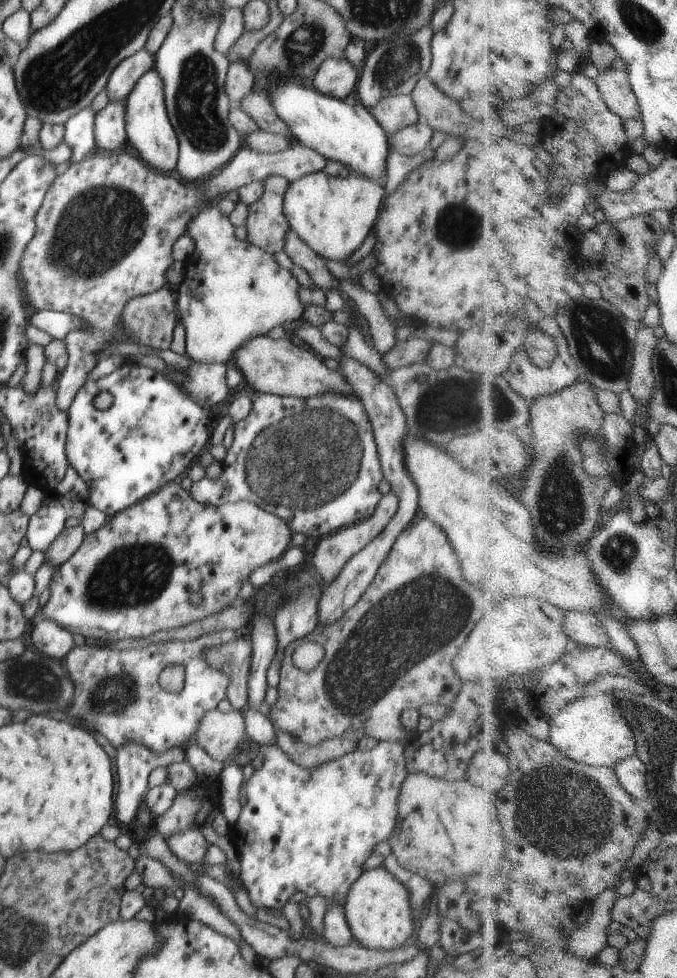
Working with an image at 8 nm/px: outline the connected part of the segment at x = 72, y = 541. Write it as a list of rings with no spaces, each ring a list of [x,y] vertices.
[[[81,524],[65,528],[56,540],[48,546],[44,552],[45,560],[52,564],[52,568],[58,568],[64,564],[84,542],[85,531]]]

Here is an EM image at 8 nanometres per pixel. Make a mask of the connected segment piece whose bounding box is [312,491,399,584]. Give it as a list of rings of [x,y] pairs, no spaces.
[[[390,491],[387,494],[381,495],[380,502],[374,511],[374,514],[366,520],[358,521],[352,526],[344,527],[336,532],[330,533],[316,543],[313,550],[312,566],[318,568],[318,573],[323,577],[325,583],[331,583],[337,579],[339,572],[345,567],[346,562],[352,558],[357,552],[360,552],[367,544],[370,544],[376,536],[386,528],[386,525],[394,518],[398,510],[398,497]]]

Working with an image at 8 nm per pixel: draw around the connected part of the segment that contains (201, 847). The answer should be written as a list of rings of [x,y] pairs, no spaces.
[[[192,828],[186,832],[176,832],[165,840],[168,848],[180,860],[195,868],[200,868],[204,864],[207,850],[209,846],[212,846],[198,828]]]

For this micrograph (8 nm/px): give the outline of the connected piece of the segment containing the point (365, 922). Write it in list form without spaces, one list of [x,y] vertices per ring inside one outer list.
[[[384,866],[368,869],[358,877],[348,890],[343,909],[354,941],[379,951],[401,948],[417,923],[410,908],[410,890]]]

